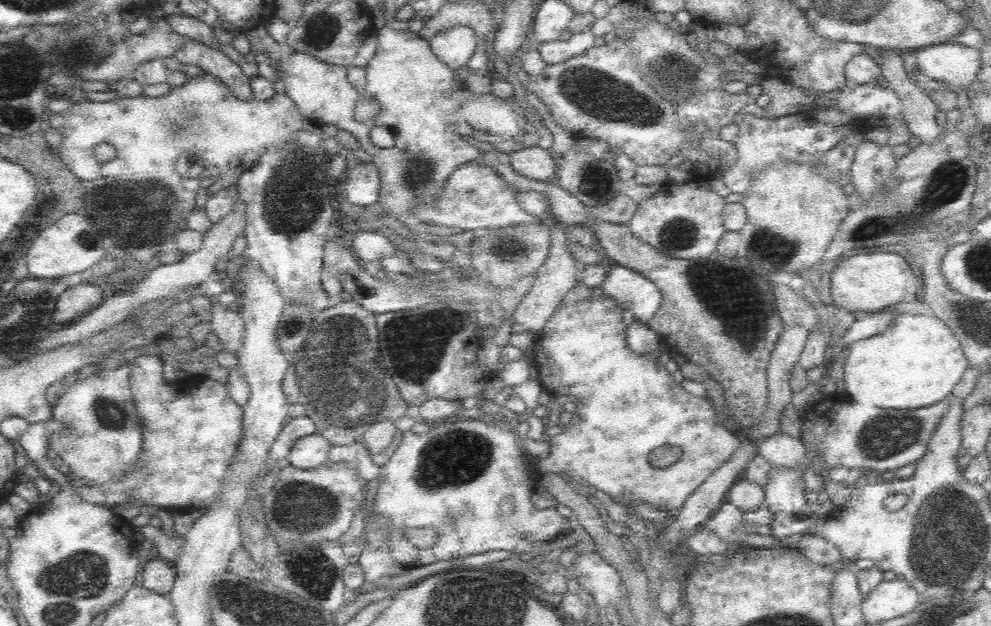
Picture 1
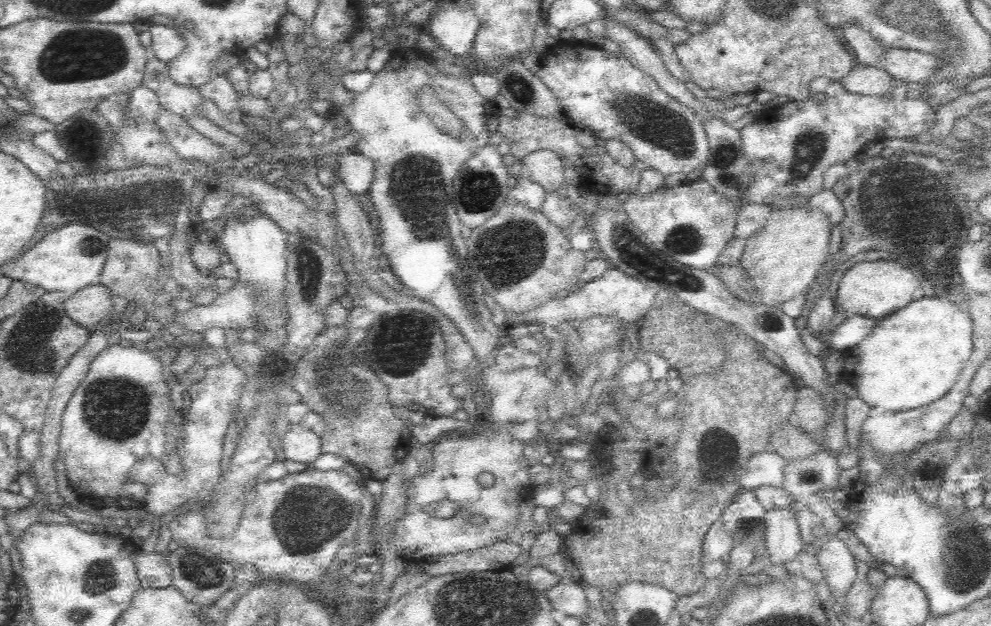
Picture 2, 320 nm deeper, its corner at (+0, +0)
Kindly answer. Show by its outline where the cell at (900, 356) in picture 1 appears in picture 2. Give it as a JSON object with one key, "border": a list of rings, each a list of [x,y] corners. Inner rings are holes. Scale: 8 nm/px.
{"border":[[[922,298],[877,320],[868,336],[841,355],[845,366],[838,378],[854,387],[867,405],[885,411],[917,409],[944,397],[972,354],[973,321],[962,308],[954,302]]]}

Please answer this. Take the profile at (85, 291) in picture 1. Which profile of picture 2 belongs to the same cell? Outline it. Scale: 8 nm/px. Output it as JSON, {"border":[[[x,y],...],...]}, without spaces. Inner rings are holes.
{"border":[[[101,283],[89,285],[66,300],[65,312],[75,324],[94,330],[102,319],[114,314],[113,299],[109,289]]]}

